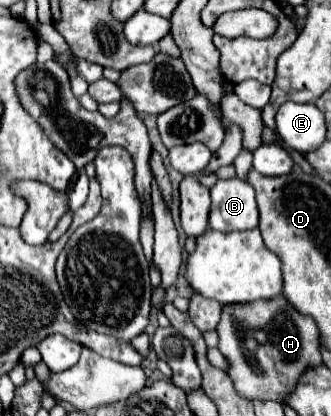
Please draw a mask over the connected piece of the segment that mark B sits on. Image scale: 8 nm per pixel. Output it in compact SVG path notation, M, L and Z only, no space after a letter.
M229 179L217 181L211 187L211 215L209 227L215 231L231 233L253 229L259 223L255 191L243 179Z

